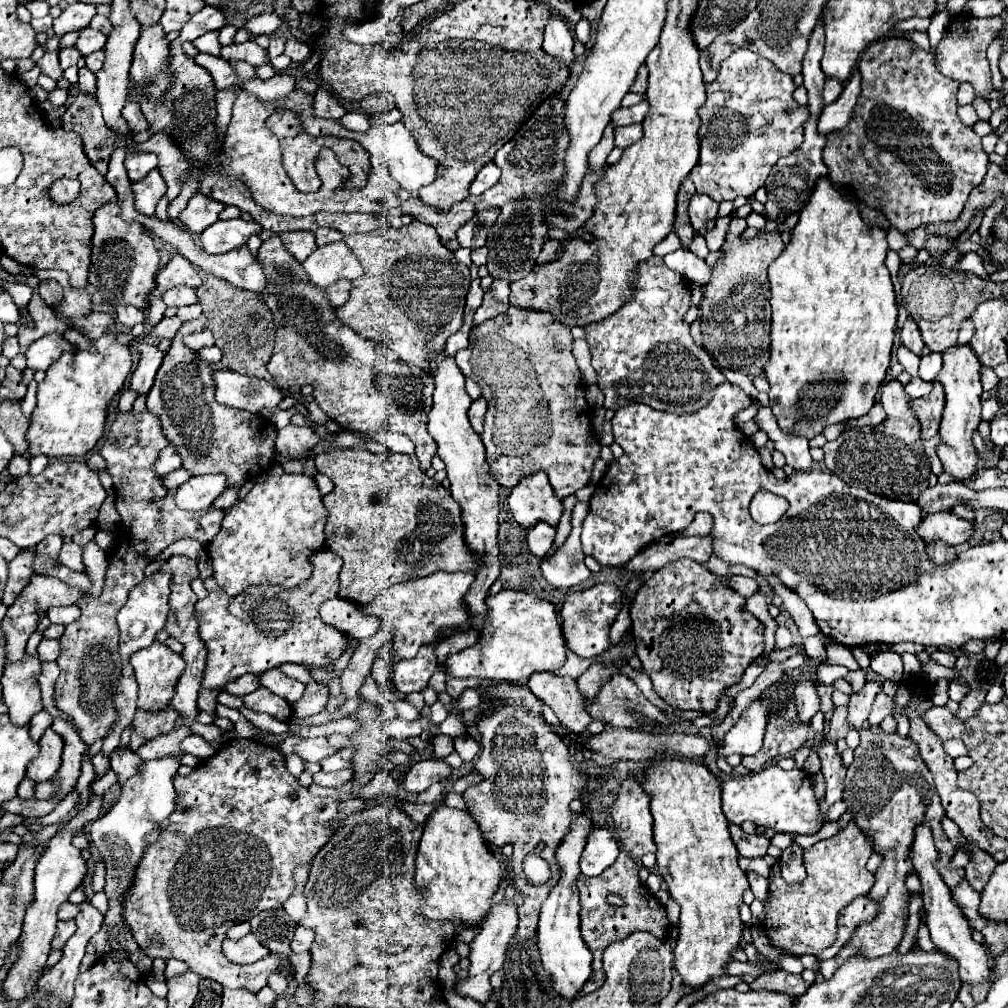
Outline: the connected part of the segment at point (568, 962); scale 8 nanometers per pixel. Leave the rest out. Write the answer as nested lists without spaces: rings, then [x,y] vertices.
[[[582,814],[566,840],[558,848],[558,862],[560,862],[560,882],[550,890],[548,898],[542,902],[540,910],[540,922],[538,922],[538,954],[542,968],[546,970],[552,990],[564,998],[564,1000],[574,1000],[580,992],[582,986],[590,980],[592,976],[592,952],[588,950],[586,942],[580,936],[580,904],[578,904],[578,888],[576,888],[576,876],[580,874],[578,860],[586,844],[586,836],[590,832],[590,816]]]

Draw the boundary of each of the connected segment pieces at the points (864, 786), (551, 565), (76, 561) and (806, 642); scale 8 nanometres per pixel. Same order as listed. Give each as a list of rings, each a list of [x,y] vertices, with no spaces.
[[[858,728],[858,732],[860,746],[854,750],[854,762],[848,766],[844,802],[848,804],[848,812],[852,812],[858,828],[862,828],[864,834],[874,838],[874,852],[884,856],[884,862],[876,870],[876,882],[870,890],[870,898],[878,900],[880,912],[870,924],[862,924],[862,928],[854,932],[854,940],[850,940],[850,944],[846,944],[846,948],[842,948],[842,952],[834,960],[822,962],[820,972],[826,980],[830,980],[838,966],[846,964],[856,954],[862,954],[868,960],[890,954],[904,936],[904,926],[908,918],[908,896],[904,880],[906,874],[914,872],[908,858],[908,850],[910,840],[914,836],[914,824],[918,824],[918,820],[926,820],[926,824],[934,828],[934,840],[940,854],[938,866],[942,868],[942,878],[948,884],[948,888],[956,888],[960,880],[964,880],[964,870],[950,868],[950,858],[952,854],[956,854],[958,848],[952,846],[952,842],[940,826],[940,820],[944,818],[944,808],[934,788],[932,774],[920,758],[914,740],[886,732],[874,734],[870,728]]]
[[[576,502],[572,508],[572,532],[562,548],[548,556],[542,564],[542,576],[552,588],[570,588],[590,578],[590,570],[584,566],[584,552],[580,550],[580,526],[588,514],[588,502]]]
[[[64,542],[62,550],[60,550],[60,564],[68,566],[70,570],[76,572],[84,572],[84,564],[82,564],[82,548],[74,542]]]
[[[818,634],[816,636],[808,636],[808,638],[802,638],[802,646],[806,650],[806,656],[816,658],[816,660],[824,660],[826,654],[824,654],[824,646],[822,646]]]

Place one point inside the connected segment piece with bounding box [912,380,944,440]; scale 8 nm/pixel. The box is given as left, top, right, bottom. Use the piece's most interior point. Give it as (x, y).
(929, 409)

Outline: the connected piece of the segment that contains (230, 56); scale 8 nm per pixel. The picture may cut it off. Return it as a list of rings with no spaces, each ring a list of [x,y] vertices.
[[[248,40],[244,44],[222,46],[220,56],[226,60],[246,60],[252,66],[262,66],[266,62],[266,50],[260,48],[254,40]]]

